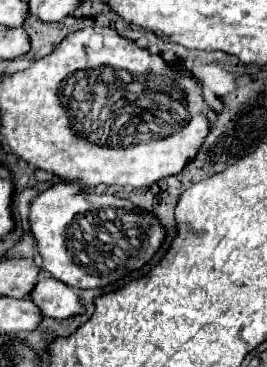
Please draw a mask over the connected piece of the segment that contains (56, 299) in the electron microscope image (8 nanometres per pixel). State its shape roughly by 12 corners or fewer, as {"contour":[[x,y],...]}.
{"contour":[[53,279],[35,285],[33,303],[45,317],[83,315],[77,291]]}

